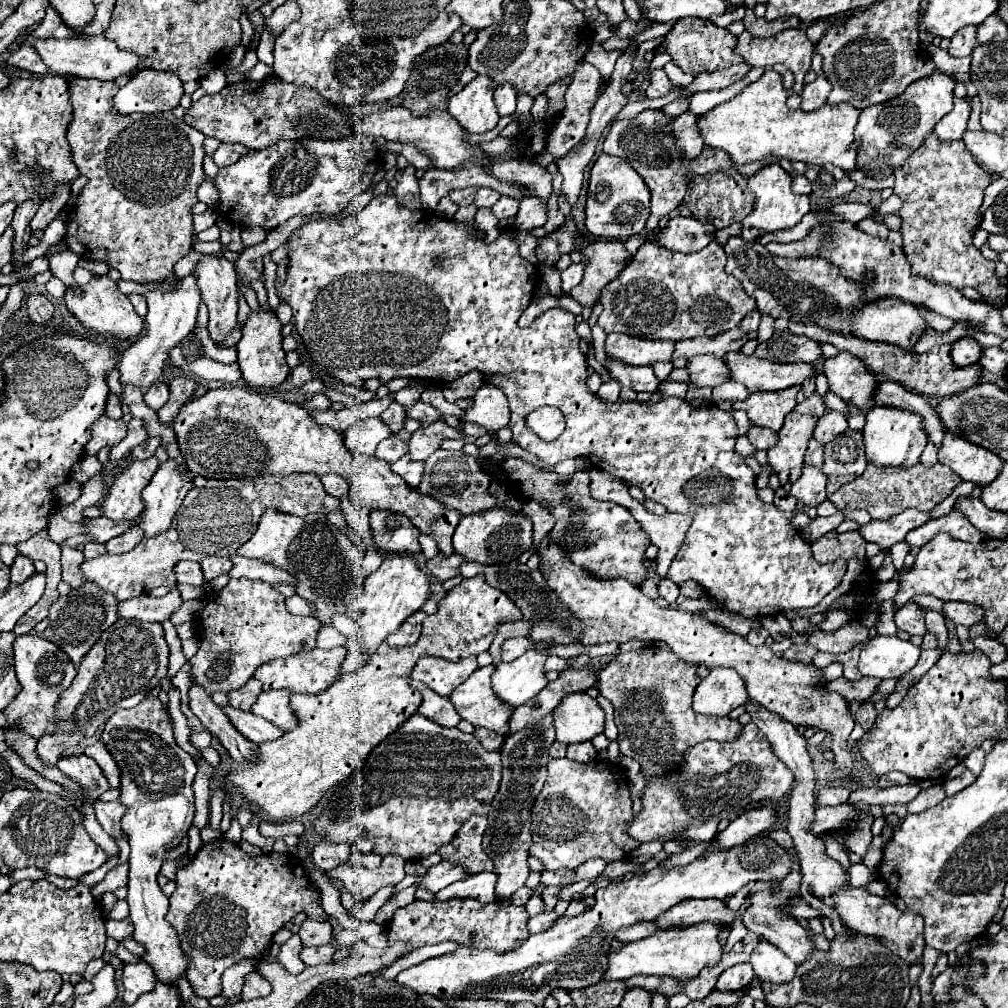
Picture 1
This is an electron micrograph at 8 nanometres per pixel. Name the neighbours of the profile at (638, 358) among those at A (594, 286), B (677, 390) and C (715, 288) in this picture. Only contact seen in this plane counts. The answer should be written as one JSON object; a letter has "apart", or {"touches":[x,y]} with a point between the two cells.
{"A":"apart","B":"apart","C":{"touches":[641,337]}}

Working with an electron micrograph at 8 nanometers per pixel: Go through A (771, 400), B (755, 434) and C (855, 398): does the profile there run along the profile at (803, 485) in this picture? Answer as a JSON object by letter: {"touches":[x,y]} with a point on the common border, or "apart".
{"A":"apart","B":"apart","C":"apart"}

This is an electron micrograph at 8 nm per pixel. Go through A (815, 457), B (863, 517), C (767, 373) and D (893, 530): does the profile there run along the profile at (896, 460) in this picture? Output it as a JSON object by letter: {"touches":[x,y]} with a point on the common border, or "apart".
{"A":"apart","B":"apart","C":"apart","D":"apart"}

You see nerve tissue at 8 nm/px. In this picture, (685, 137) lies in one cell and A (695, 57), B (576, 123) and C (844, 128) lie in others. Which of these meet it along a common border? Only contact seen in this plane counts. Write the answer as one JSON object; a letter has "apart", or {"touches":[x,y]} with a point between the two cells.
{"A":"apart","B":"apart","C":{"touches":[700,132]}}

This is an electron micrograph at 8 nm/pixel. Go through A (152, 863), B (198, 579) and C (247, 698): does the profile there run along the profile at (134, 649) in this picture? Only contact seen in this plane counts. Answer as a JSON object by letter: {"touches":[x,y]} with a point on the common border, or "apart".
{"A":{"touches":[125,709]},"B":"apart","C":"apart"}

